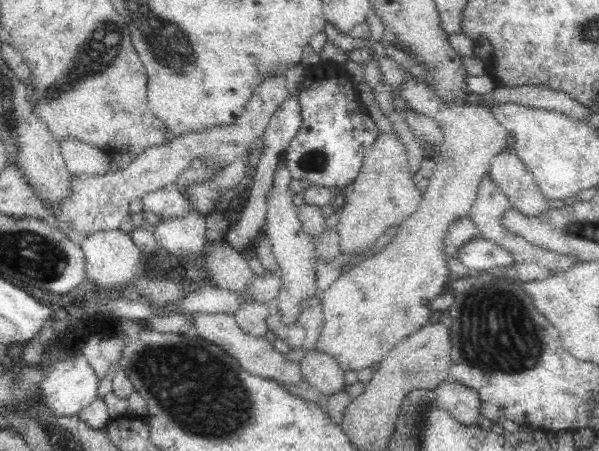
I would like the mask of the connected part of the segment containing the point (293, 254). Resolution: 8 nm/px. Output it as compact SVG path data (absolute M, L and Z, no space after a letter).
M283 160L278 161L275 166L272 187L267 193L267 214L263 228L266 237L272 244L272 252L278 262L281 276L281 289L276 297L277 313L280 315L282 324L293 326L298 319L304 315L305 303L314 296L320 296L318 289L319 254L317 241L303 230L301 221L298 219L298 210L294 203L295 193L290 190L289 185L293 177L291 171Z

